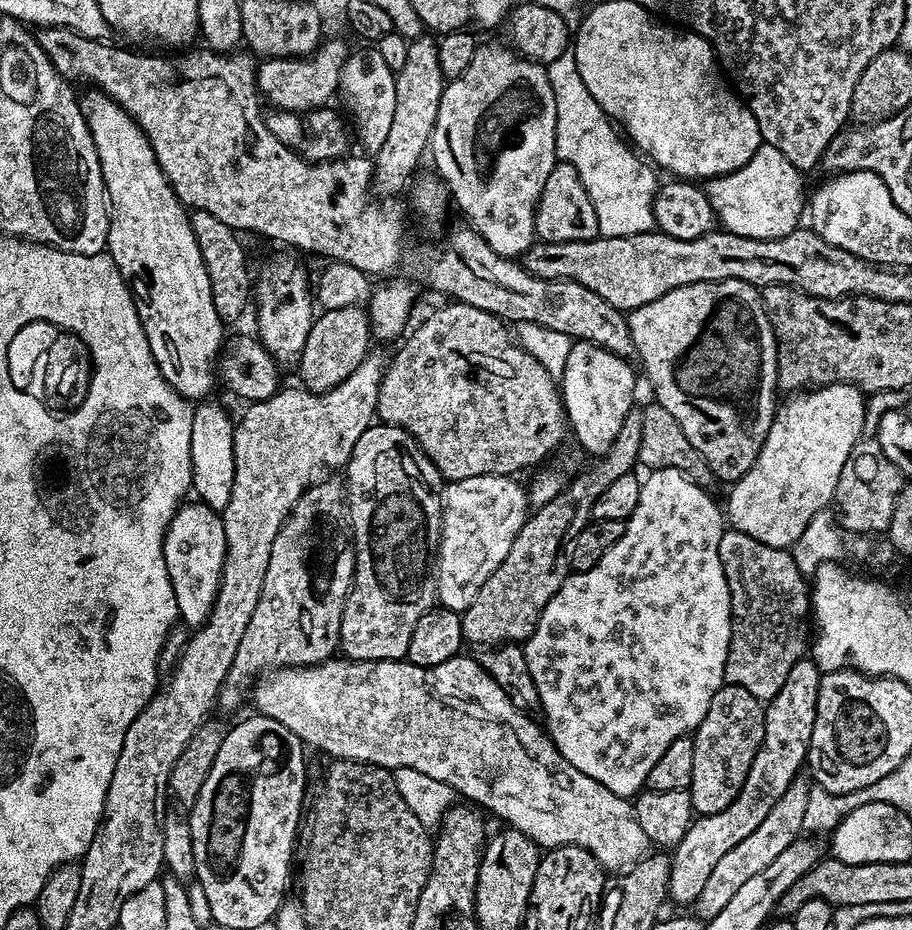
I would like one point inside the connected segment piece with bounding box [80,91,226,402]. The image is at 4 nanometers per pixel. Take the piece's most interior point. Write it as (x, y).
(150, 236)

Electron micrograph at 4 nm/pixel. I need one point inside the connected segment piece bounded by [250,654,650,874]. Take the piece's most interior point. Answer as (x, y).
(451, 721)

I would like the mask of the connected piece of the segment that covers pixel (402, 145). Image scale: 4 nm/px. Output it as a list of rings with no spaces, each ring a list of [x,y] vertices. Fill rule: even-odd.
[[[431,35],[419,36],[409,43],[406,62],[396,73],[396,101],[390,135],[382,142],[382,150],[374,154],[372,186],[380,198],[392,198],[407,189],[417,175],[420,159],[425,159],[432,143],[432,131],[438,118],[438,106],[446,83],[442,66],[438,66],[437,41]]]

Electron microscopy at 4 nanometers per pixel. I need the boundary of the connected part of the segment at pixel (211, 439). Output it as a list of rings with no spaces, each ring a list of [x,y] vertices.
[[[200,402],[195,405],[190,430],[190,458],[192,459],[192,488],[198,500],[216,512],[223,513],[226,502],[230,502],[234,482],[234,431],[233,417],[224,413],[220,404]]]

